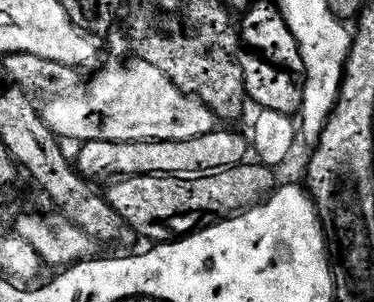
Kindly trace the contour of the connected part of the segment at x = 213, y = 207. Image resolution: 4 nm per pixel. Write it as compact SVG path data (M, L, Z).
M247 161L239 165L239 167L226 167L223 171L211 171L204 175L196 175L193 177L183 177L181 175L137 175L131 179L120 179L111 182L109 186L105 188L104 194L107 201L112 205L112 209L116 209L116 213L120 213L120 217L124 217L124 221L128 221L128 225L134 230L135 236L141 237L142 235L146 239L150 239L158 231L158 226L163 223L168 230L171 231L171 236L185 237L187 235L194 234L195 231L201 231L203 227L211 227L214 223L222 222L224 217L233 217L235 215L241 215L243 211L248 211L252 207L257 207L260 203L265 203L276 190L276 182L274 183L275 172L269 167L265 167L263 163L257 161Z

